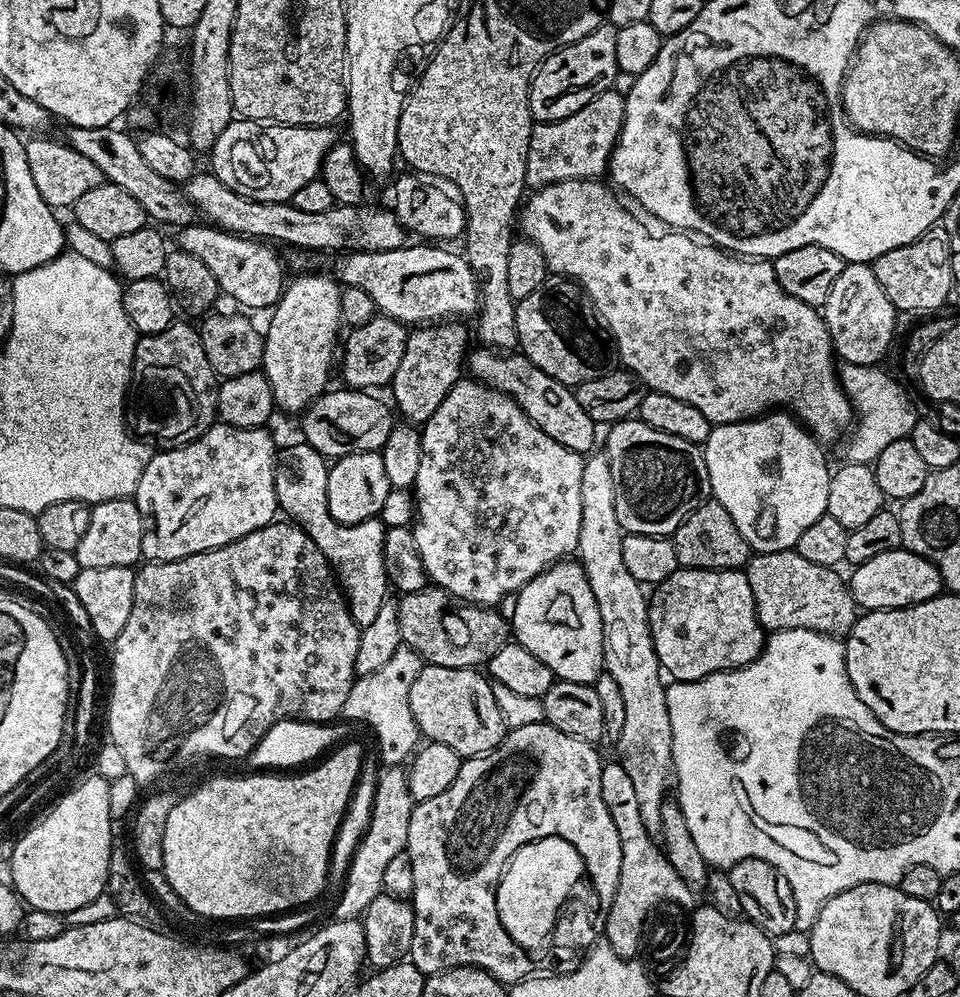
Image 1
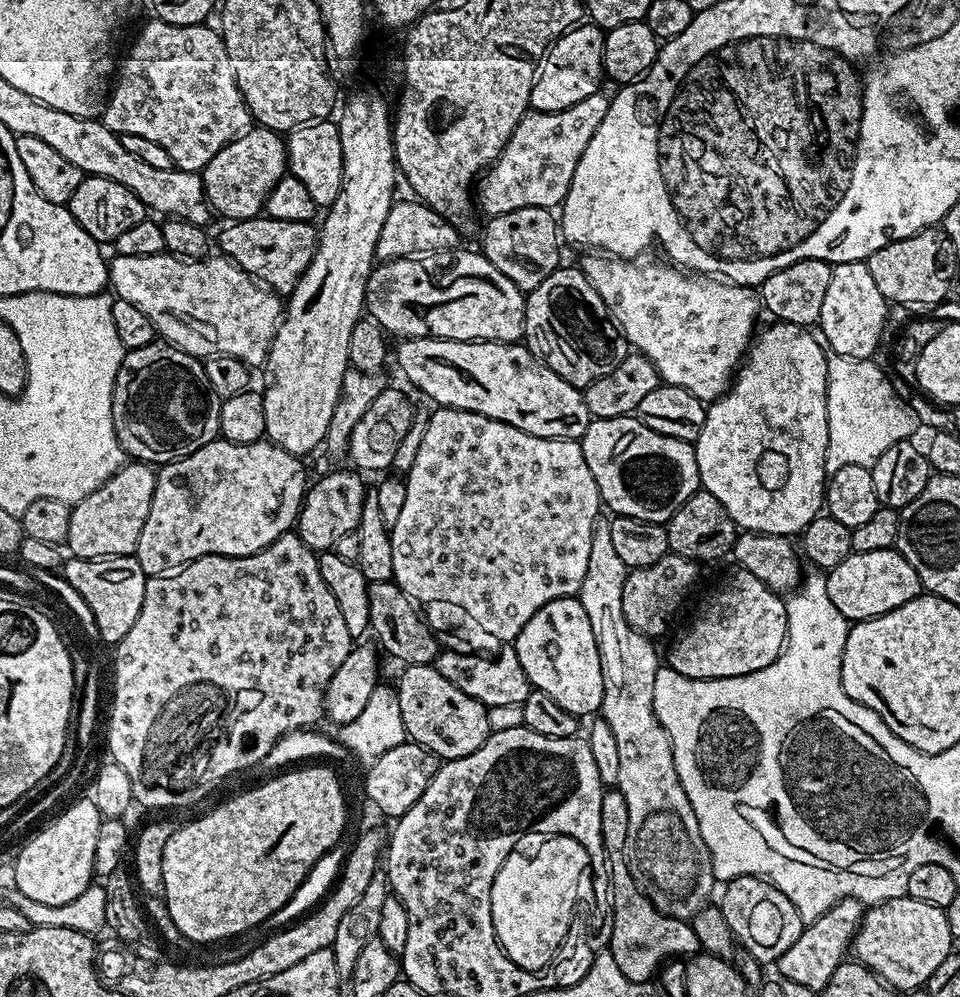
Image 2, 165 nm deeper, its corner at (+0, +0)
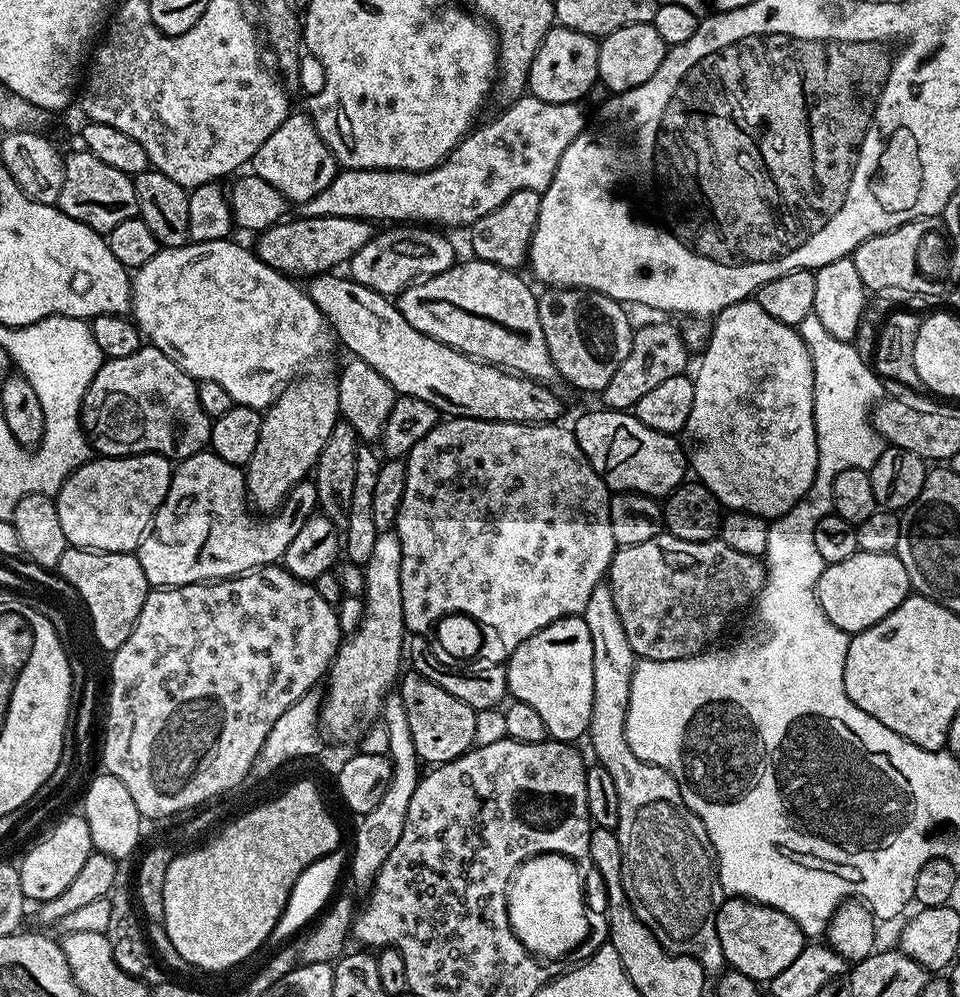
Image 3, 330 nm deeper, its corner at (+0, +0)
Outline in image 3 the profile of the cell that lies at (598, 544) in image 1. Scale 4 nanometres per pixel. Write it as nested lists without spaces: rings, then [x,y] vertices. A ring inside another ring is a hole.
[[[602,582],[594,594],[590,594],[590,602],[586,602],[582,615],[586,626],[590,626],[590,638],[594,642],[594,706],[586,736],[592,739],[595,763],[610,770],[610,778],[614,778],[614,787],[618,789],[618,826],[614,831],[622,846],[622,886],[626,890],[626,898],[637,918],[652,931],[667,952],[673,956],[694,958],[703,966],[705,973],[720,974],[725,971],[726,965],[716,933],[716,915],[726,899],[726,893],[720,884],[720,865],[716,863],[710,834],[706,834],[706,826],[698,814],[686,806],[676,779],[662,766],[638,758],[626,742],[626,714],[638,657],[626,638],[626,630],[622,630],[622,618],[618,618],[614,594],[607,583]]]

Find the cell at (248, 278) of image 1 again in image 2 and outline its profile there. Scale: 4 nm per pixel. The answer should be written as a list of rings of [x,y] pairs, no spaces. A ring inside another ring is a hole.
[[[267,214],[223,225],[219,251],[253,280],[277,294],[291,294],[316,253],[318,228],[306,221],[279,221]]]

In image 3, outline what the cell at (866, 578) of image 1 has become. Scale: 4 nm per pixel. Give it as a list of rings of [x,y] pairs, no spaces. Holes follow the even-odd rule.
[[[857,550],[846,562],[827,565],[818,578],[816,597],[830,622],[843,632],[855,634],[877,624],[913,591],[906,566],[895,554],[866,554]]]

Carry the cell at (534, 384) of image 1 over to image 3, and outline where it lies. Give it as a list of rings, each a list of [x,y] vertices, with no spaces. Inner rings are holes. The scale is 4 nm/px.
[[[321,272],[320,275],[311,277],[306,284],[308,296],[314,302],[314,306],[318,306],[318,310],[324,316],[329,329],[334,333],[335,339],[337,336],[344,343],[344,348],[348,351],[348,354],[362,358],[362,362],[370,362],[370,366],[374,366],[374,370],[378,370],[378,374],[382,374],[382,378],[386,378],[386,382],[390,382],[390,386],[394,386],[399,395],[422,398],[422,402],[430,402],[430,406],[434,406],[437,413],[447,414],[452,418],[469,416],[475,420],[509,420],[511,424],[550,424],[561,419],[559,417],[560,400],[548,389],[551,387],[547,383],[539,380],[530,380],[527,376],[517,376],[515,372],[506,372],[503,368],[495,368],[493,364],[486,364],[483,360],[475,360],[474,357],[468,356],[465,352],[459,352],[456,348],[446,346],[442,342],[438,342],[434,338],[430,338],[418,330],[414,330],[414,326],[410,326],[410,322],[406,322],[406,318],[402,318],[399,307],[389,297],[370,290],[370,286],[362,286],[356,280],[351,278],[343,280],[342,277],[336,275],[340,274]]]

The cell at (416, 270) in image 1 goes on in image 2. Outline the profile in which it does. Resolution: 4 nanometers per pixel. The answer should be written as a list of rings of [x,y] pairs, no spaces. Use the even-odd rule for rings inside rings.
[[[457,246],[447,252],[403,256],[377,263],[366,282],[364,306],[371,319],[396,338],[433,336],[435,340],[496,340],[499,344],[510,344],[523,337],[525,299],[525,293],[483,254]]]

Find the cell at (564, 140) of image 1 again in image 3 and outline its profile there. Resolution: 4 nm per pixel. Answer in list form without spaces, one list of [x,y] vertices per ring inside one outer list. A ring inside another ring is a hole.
[[[525,94],[521,96],[519,100],[511,101],[511,103],[507,105],[508,109],[506,109],[497,120],[492,120],[489,124],[484,125],[481,123],[479,127],[469,132],[463,142],[438,166],[427,168],[425,172],[378,170],[377,168],[374,170],[345,168],[337,171],[336,177],[330,182],[330,186],[326,186],[326,190],[322,190],[322,194],[314,194],[314,198],[305,200],[299,205],[299,215],[313,216],[314,218],[350,218],[351,220],[367,220],[369,222],[377,222],[376,220],[388,220],[384,222],[421,222],[426,226],[449,224],[452,228],[460,228],[463,224],[464,227],[471,226],[474,222],[478,222],[478,218],[482,218],[482,214],[490,214],[490,210],[498,210],[498,206],[502,206],[502,202],[506,202],[506,198],[510,198],[510,194],[514,194],[518,190],[534,190],[541,194],[547,190],[550,186],[550,182],[554,178],[554,170],[558,170],[558,162],[562,162],[562,154],[566,154],[566,146],[570,146],[570,142],[574,142],[574,138],[578,138],[578,134],[582,134],[589,127],[588,112],[583,108],[584,106],[585,105],[580,102],[574,104],[570,102],[542,102],[537,96]]]

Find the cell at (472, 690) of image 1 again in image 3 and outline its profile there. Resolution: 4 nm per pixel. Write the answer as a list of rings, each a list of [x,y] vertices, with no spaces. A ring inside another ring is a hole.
[[[411,670],[405,671],[398,684],[398,695],[406,706],[406,722],[410,722],[414,750],[425,765],[435,766],[450,762],[464,755],[476,744],[474,722],[477,709],[466,706],[466,702],[454,698],[454,694],[430,682],[430,678],[422,678],[422,674]]]

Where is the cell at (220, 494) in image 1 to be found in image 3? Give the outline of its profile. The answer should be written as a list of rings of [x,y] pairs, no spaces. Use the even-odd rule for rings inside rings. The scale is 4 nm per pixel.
[[[211,450],[195,452],[175,465],[170,490],[166,490],[162,506],[156,512],[144,540],[134,553],[142,566],[142,574],[146,574],[152,588],[173,588],[228,580],[231,576],[251,572],[253,568],[283,561],[286,546],[290,546],[290,541],[296,537],[298,530],[302,530],[302,522],[306,522],[306,518],[317,511],[315,483],[308,478],[300,480],[288,491],[287,498],[279,508],[267,518],[257,518],[250,511],[244,474],[245,469],[241,465],[226,462],[226,458],[218,458],[218,454]]]

